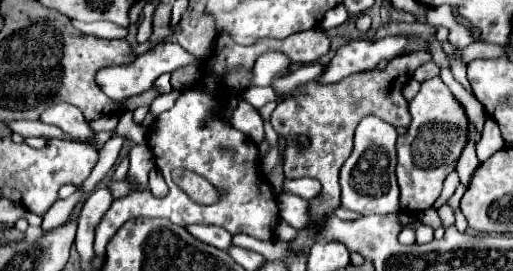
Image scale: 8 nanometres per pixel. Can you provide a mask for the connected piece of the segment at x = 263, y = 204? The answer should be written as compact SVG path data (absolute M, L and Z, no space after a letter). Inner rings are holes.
M314 26L304 32L296 32L284 40L272 40L272 38L260 38L252 46L240 46L232 40L232 36L226 30L216 32L216 42L214 50L208 56L208 60L202 66L202 90L200 88L188 88L182 90L178 96L176 104L160 114L156 122L152 124L150 130L150 140L148 146L154 154L156 166L166 178L166 184L170 188L166 198L154 198L154 196L124 196L120 200L114 200L110 210L104 214L100 226L96 228L96 242L94 242L94 252L104 254L108 240L114 236L114 232L128 222L130 218L138 216L148 216L148 218L168 218L178 226L188 226L188 224L208 224L222 226L230 234L244 232L250 234L258 240L272 240L276 224L280 220L278 214L278 204L272 186L268 184L268 178L260 170L260 160L258 160L258 148L256 144L236 128L224 122L220 116L222 110L222 98L224 98L224 88L222 84L226 82L228 74L238 72L238 70L250 70L254 62L258 60L260 54L264 52L282 52L290 58L292 64L310 64L320 60L324 54L330 50L330 38L320 26ZM184 168L192 170L200 176L204 176L210 184L214 184L218 190L224 192L224 196L212 204L212 206L202 206L196 204L182 188L178 188L172 180L172 170Z

